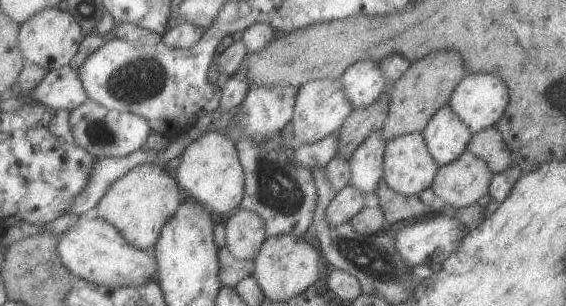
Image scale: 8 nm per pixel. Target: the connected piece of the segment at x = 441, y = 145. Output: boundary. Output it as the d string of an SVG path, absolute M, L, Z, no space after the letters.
M451 105L440 110L425 130L432 156L441 166L456 162L469 148L475 133Z

